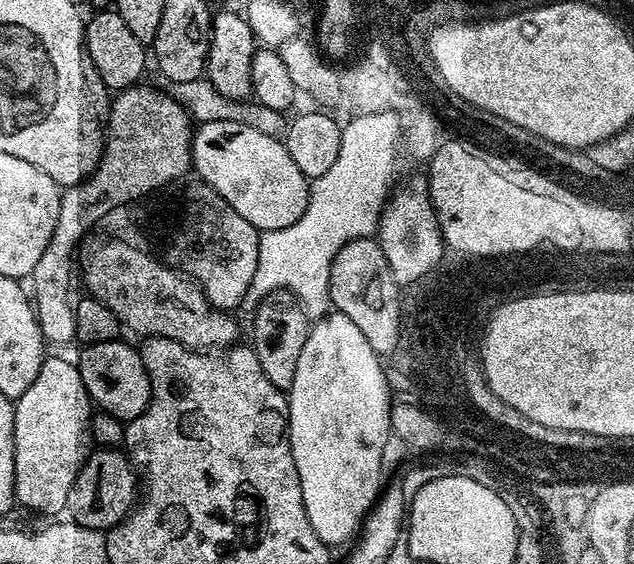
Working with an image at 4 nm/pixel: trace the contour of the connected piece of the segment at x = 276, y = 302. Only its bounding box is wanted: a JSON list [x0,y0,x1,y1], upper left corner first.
[253,290,312,390]

